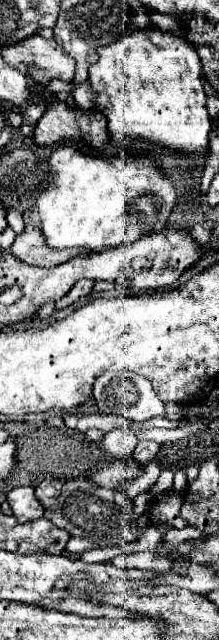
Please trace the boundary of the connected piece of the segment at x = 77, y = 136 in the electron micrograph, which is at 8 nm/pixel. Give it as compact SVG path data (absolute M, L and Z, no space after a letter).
M53 102L47 106L41 116L37 130L33 132L33 140L39 146L57 146L63 140L77 140L91 144L93 150L105 150L107 146L107 120L103 114L91 112L73 112L65 106L65 102Z

